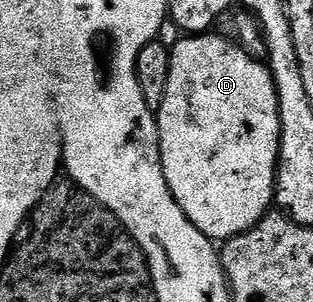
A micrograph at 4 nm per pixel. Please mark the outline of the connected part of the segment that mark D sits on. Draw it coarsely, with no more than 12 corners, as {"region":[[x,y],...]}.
{"region":[[220,34],[169,54],[167,186],[207,239],[275,204],[279,98]]}

